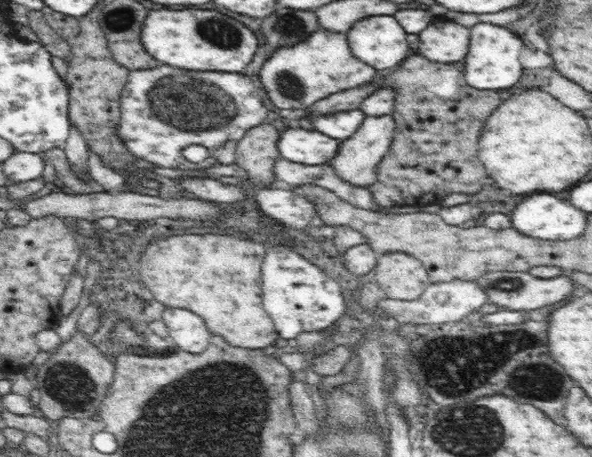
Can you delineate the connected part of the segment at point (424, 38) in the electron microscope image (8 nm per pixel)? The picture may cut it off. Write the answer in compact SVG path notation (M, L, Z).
M452 21L430 23L419 33L420 54L431 62L452 65L464 61L468 53L470 31Z

